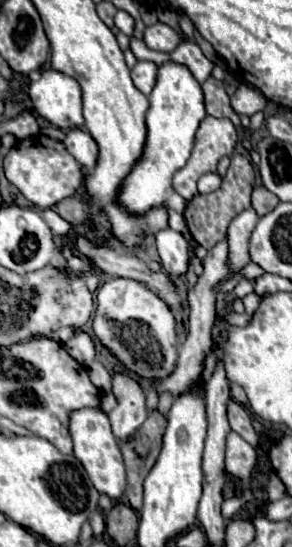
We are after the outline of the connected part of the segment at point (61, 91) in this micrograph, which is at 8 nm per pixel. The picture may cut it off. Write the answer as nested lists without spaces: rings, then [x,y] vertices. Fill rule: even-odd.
[[[44,69],[40,79],[28,85],[32,109],[62,131],[84,127],[82,93],[74,77]]]

